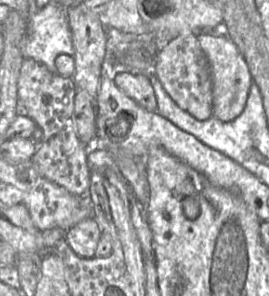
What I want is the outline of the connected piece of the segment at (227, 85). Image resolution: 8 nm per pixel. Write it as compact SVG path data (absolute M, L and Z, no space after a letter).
M223 25L214 33L198 34L197 40L210 66L212 117L228 122L234 120L243 112L253 80L247 63L235 43L226 35L221 34L225 34Z

